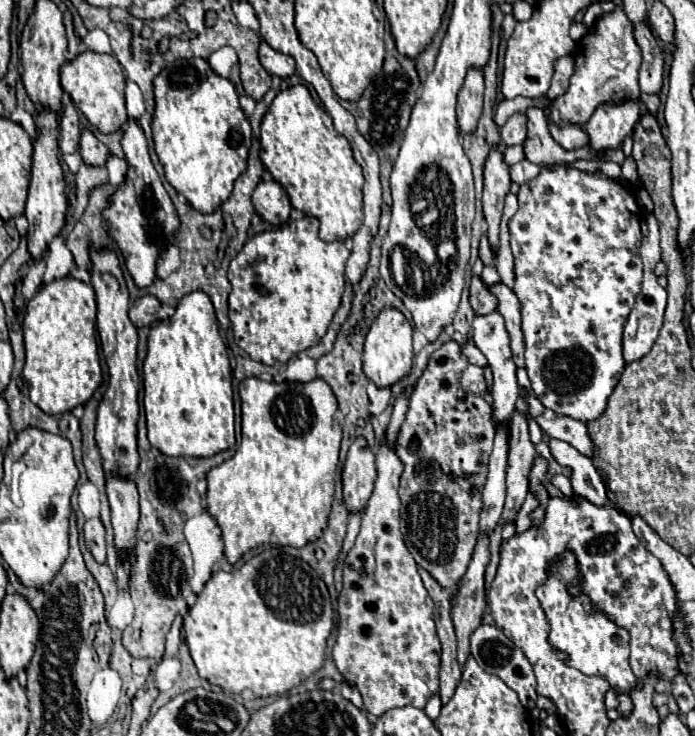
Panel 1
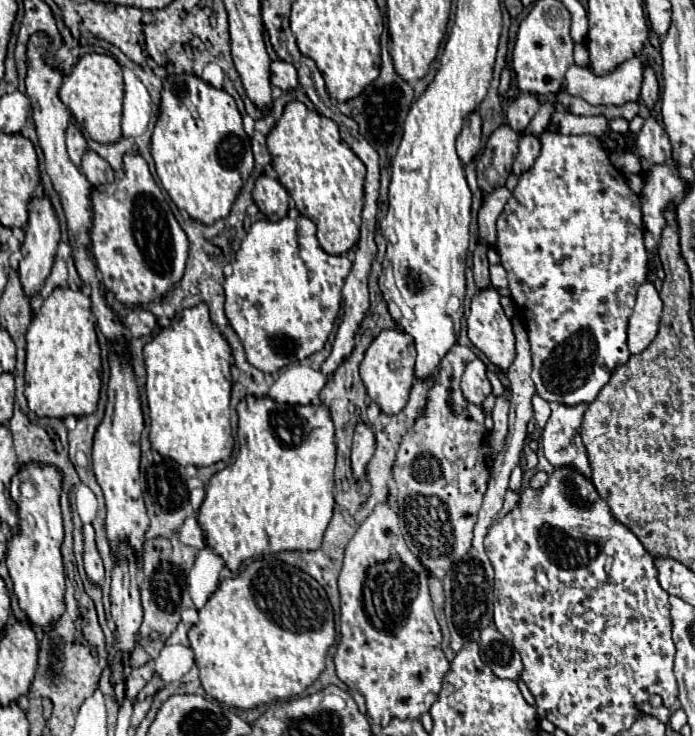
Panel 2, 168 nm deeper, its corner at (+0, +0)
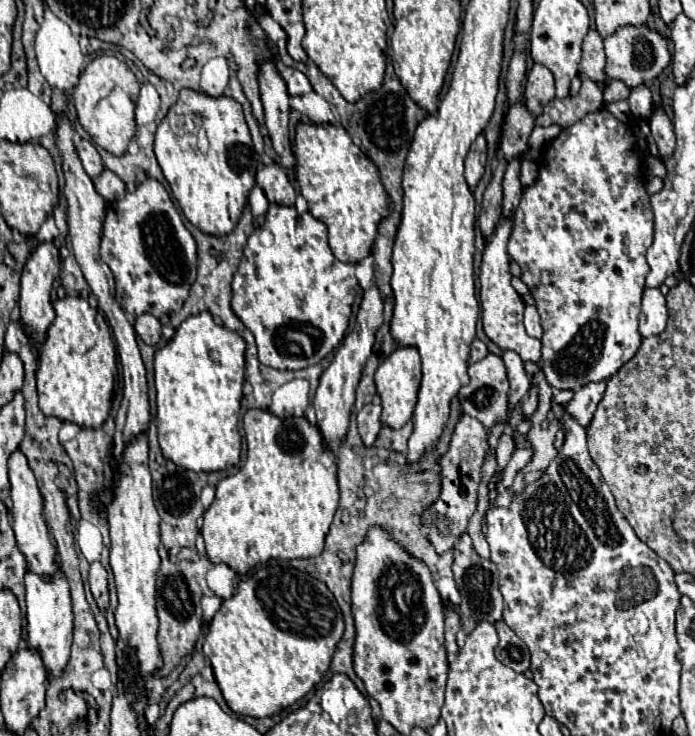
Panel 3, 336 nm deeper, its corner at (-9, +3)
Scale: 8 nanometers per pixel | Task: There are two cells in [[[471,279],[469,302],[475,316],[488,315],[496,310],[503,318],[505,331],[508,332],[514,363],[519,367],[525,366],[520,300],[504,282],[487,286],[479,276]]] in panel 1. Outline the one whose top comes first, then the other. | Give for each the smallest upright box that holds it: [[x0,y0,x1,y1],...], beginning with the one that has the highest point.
[[470,276,497,316],[488,282,525,367]]

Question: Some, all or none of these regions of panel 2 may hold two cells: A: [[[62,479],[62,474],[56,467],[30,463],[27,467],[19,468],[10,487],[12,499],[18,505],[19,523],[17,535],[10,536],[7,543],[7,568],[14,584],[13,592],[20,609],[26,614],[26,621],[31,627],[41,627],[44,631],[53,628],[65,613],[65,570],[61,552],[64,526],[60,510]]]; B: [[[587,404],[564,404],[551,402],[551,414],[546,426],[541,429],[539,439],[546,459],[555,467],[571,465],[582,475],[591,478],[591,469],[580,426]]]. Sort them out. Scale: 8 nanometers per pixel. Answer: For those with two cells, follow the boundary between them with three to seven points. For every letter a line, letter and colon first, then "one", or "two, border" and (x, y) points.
A: one
B: one

